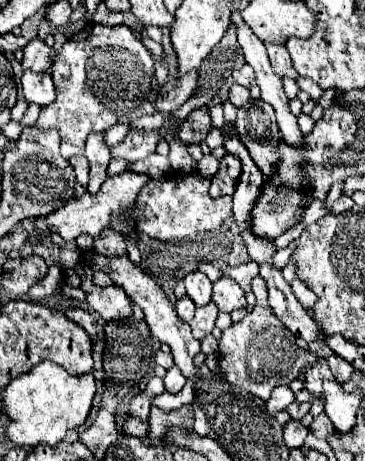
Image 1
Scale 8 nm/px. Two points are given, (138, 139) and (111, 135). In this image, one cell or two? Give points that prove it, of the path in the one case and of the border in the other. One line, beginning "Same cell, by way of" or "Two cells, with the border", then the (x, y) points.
Two cells, with the border (109, 148), (112, 148), (112, 146), (116, 146), (116, 144), (119, 144), (128, 135), (128, 132), (131, 130), (131, 126)

